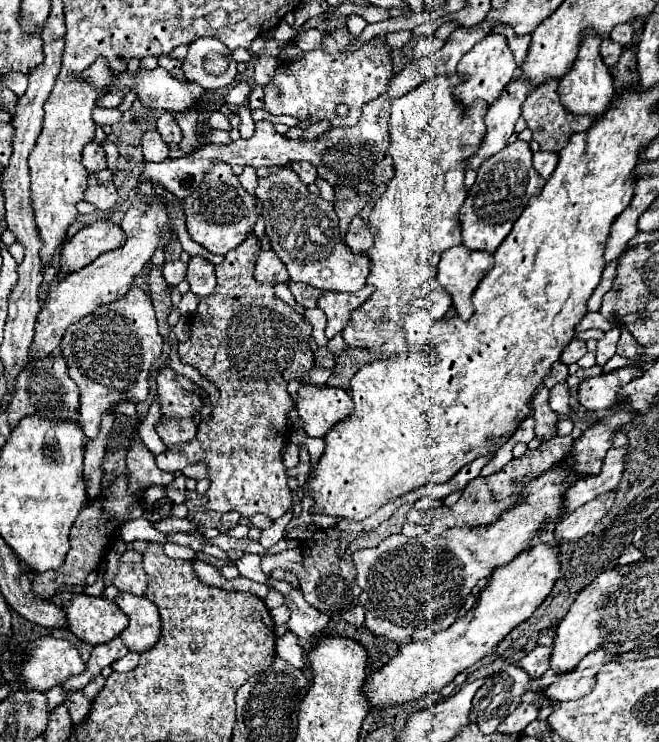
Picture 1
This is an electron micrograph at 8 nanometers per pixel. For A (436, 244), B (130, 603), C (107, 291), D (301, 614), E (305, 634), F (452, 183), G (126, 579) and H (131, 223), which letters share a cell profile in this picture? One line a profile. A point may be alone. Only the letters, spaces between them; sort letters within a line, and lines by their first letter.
A F
B
C H
D E
G

